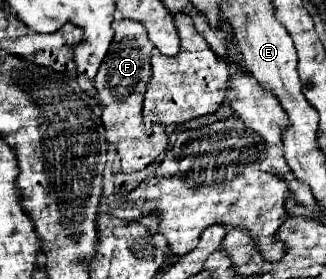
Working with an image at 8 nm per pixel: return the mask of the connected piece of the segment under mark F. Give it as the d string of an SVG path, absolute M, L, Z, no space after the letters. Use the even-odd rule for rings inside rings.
M119 19L113 21L113 31L115 31L115 39L111 43L111 49L107 53L107 57L103 59L103 65L99 67L99 73L95 75L95 87L101 89L115 89L117 95L129 95L133 91L145 93L145 85L147 79L151 77L151 53L153 53L153 45L147 39L147 31L141 23L137 21L129 21L129 19Z

